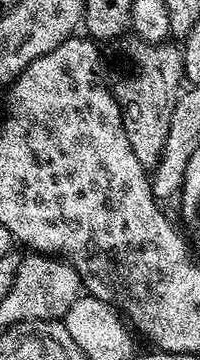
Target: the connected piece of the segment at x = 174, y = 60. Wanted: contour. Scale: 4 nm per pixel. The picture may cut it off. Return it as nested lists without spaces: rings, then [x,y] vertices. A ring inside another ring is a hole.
[[[123,35],[109,42],[104,53],[104,77],[108,82],[110,93],[122,112],[124,131],[128,135],[128,143],[132,143],[132,151],[136,159],[147,171],[158,164],[159,155],[163,153],[164,142],[168,139],[168,127],[172,127],[172,111],[178,102],[178,95],[184,85],[182,72],[182,51],[174,43],[155,43],[145,41],[133,35]]]

